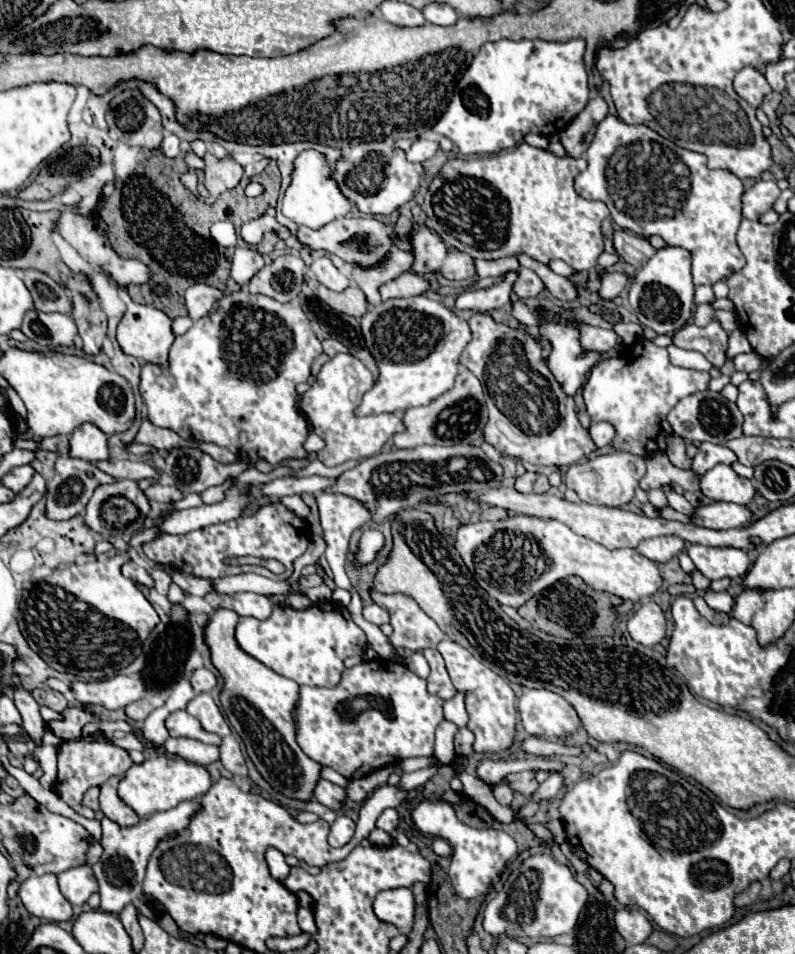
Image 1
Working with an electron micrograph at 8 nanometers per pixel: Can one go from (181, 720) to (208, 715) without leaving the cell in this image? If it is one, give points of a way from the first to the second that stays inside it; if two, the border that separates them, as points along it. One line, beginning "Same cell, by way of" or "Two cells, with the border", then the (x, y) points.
Two cells, with the border (186, 710), (187, 713), (190, 713), (191, 715), (193, 715), (193, 717), (199, 719), (205, 731), (216, 733), (217, 735), (220, 735), (222, 738)

